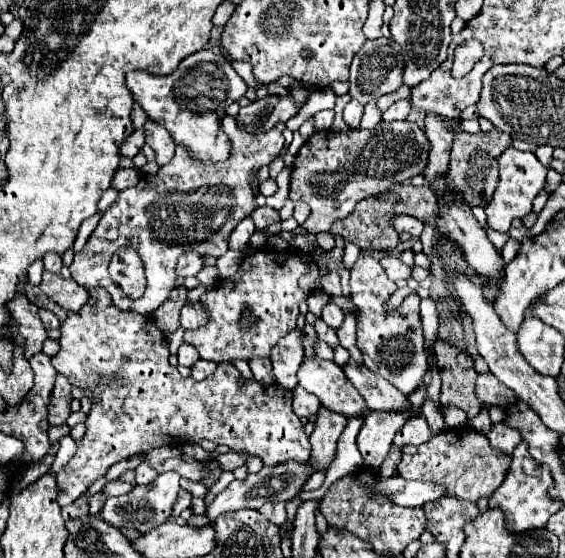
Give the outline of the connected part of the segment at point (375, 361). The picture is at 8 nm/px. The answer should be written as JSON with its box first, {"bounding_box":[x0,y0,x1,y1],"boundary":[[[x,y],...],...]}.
{"bounding_box":[350,255,428,395],"boundary":[[[360,255],[360,259],[354,263],[350,271],[350,295],[356,307],[360,309],[356,345],[362,351],[364,365],[370,371],[382,375],[404,395],[412,395],[422,385],[422,379],[428,371],[428,361],[424,355],[422,323],[420,323],[420,313],[418,313],[420,297],[412,293],[406,297],[406,301],[396,311],[386,313],[384,303],[388,301],[394,289],[396,285],[386,277],[378,259]]]}

